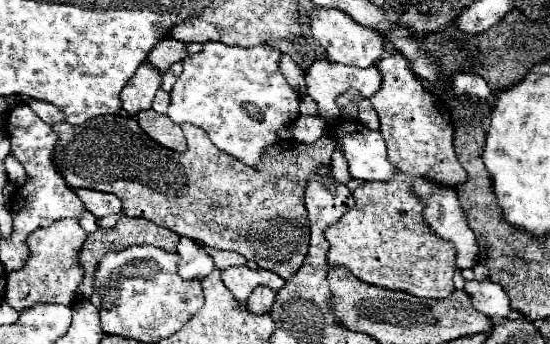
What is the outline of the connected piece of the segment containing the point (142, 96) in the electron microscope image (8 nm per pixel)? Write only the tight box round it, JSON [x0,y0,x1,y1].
[123,62,161,114]

